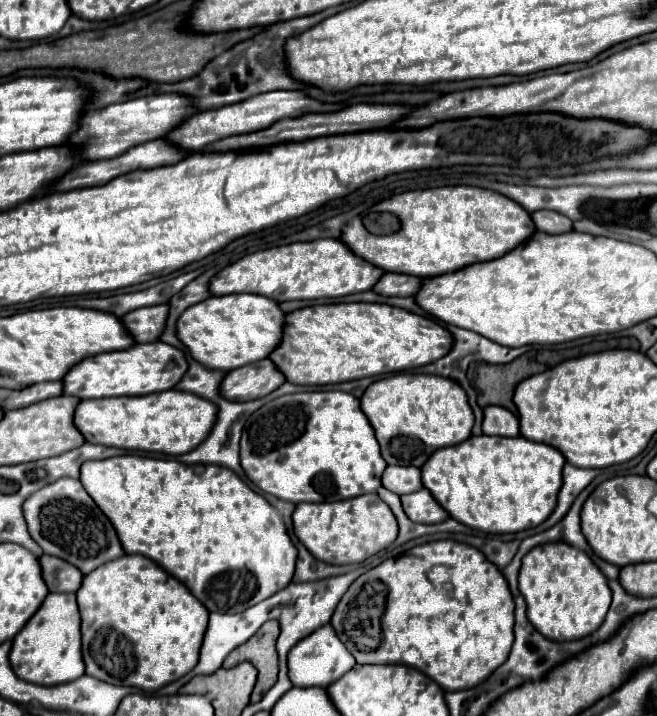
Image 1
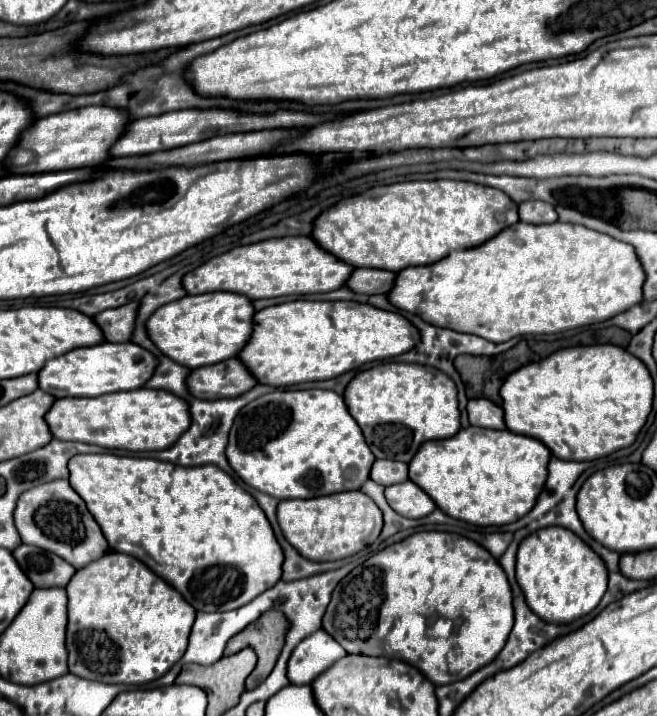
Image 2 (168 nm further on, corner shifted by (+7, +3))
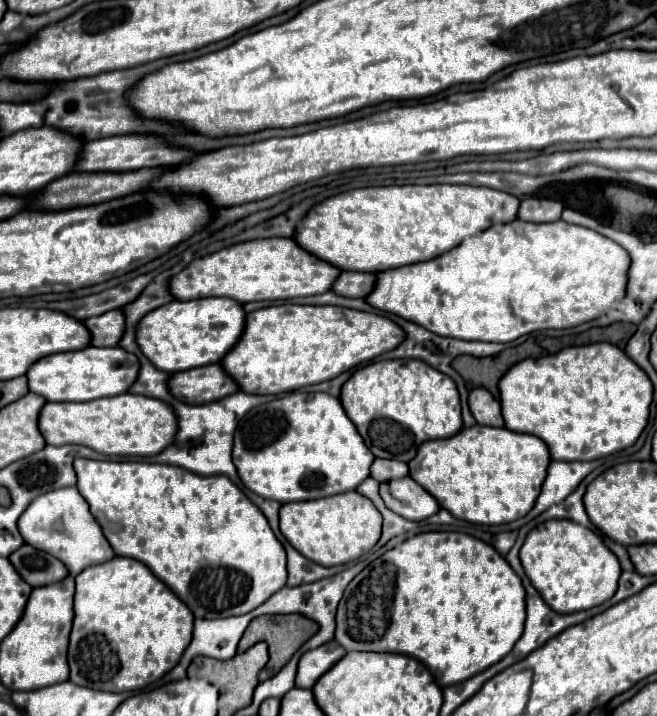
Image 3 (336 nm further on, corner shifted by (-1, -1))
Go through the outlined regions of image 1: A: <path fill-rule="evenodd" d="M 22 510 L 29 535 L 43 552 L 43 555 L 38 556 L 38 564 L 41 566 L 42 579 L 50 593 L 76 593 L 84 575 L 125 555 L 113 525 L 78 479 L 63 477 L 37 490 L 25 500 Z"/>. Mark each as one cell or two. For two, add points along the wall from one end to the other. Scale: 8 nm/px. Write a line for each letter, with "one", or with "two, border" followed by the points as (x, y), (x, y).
A: two, border (43, 553), (64, 559), (84, 574)

